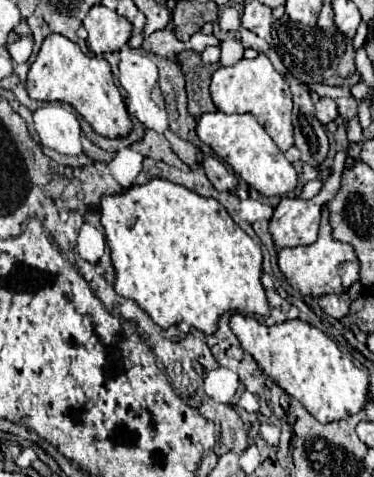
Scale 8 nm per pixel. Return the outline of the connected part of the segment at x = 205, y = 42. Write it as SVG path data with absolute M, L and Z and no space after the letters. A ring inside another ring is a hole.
M163 28L163 30L157 30L153 32L151 36L145 38L143 42L143 48L147 52L153 52L157 56L165 56L165 58L175 58L179 52L185 52L185 50L197 50L201 52L205 46L217 46L219 40L215 36L203 36L203 34L195 34L193 38L197 40L189 40L189 42L181 42L175 38L175 34L169 30L169 28Z

